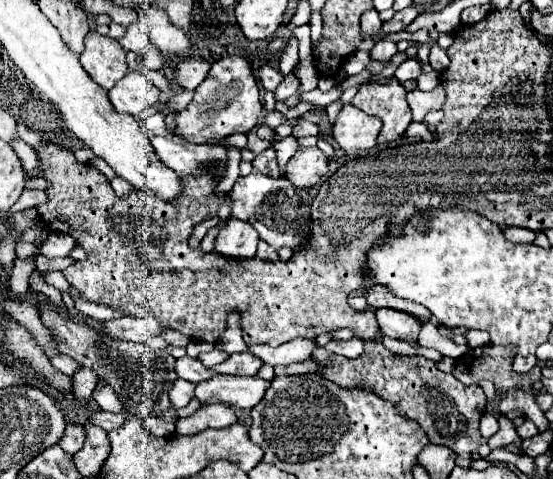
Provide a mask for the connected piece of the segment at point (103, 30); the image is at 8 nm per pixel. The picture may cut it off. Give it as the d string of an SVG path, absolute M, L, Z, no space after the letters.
M111 22L111 24L107 24L107 26L95 26L95 32L97 32L97 34L105 34L105 36L111 36L111 38L119 40L119 38L125 34L125 26Z

